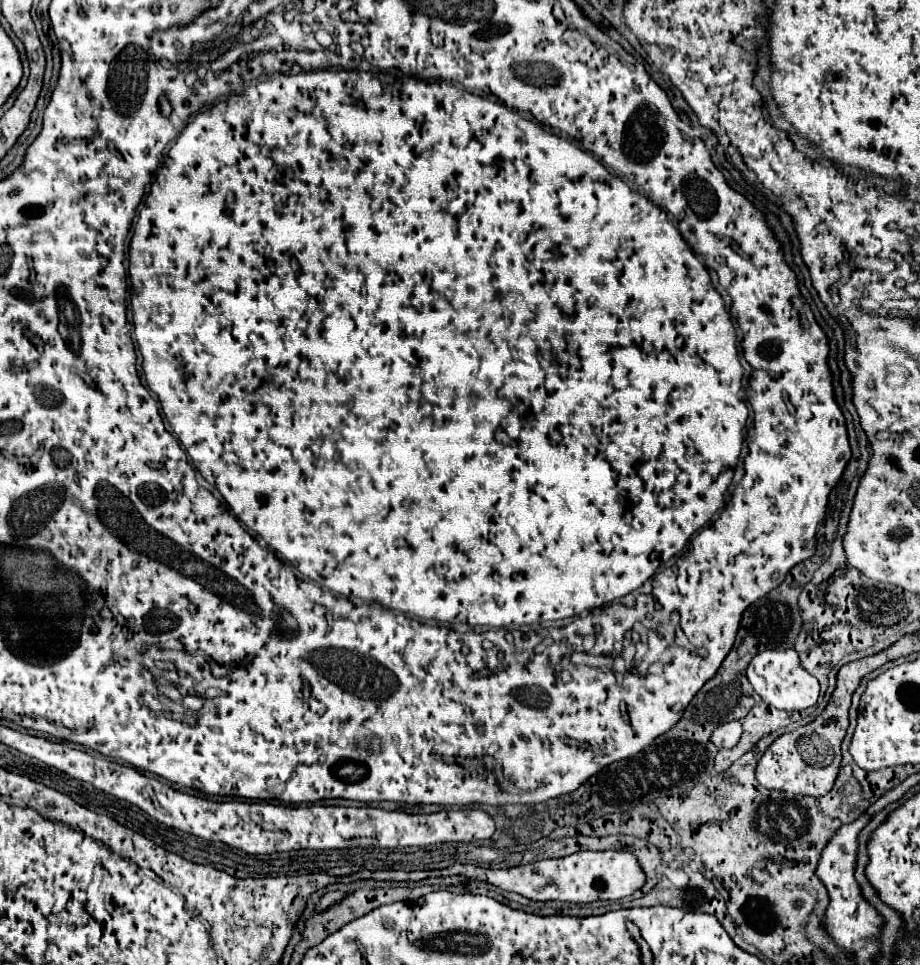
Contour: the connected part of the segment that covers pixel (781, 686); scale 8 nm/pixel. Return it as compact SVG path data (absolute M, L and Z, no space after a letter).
M795 648L785 650L763 650L747 666L745 672L753 690L762 700L779 710L805 710L811 708L819 698L819 682L801 664Z

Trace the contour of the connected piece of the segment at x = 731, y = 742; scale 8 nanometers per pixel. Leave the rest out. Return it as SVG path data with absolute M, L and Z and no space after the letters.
M727 722L713 732L711 742L717 748L733 748L739 742L739 736L741 736L741 722Z

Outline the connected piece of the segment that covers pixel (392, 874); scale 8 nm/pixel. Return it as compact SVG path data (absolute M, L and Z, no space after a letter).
M361 870L361 872L373 872L377 878L373 880L413 880L411 872L403 872L403 870Z

